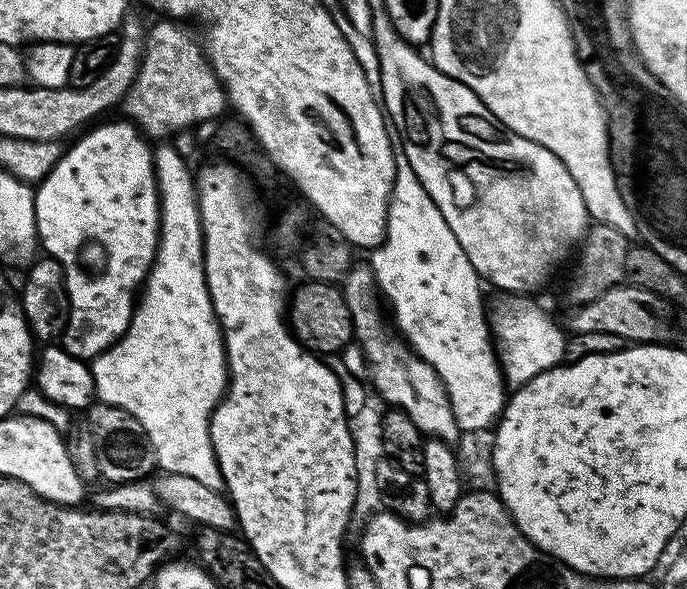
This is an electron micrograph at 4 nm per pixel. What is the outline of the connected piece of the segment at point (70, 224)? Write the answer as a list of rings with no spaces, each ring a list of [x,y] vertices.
[[[119,119],[97,128],[89,127],[85,136],[77,135],[77,140],[61,151],[56,165],[34,188],[39,243],[64,269],[64,289],[69,302],[64,332],[72,332],[72,324],[80,320],[76,316],[80,308],[84,312],[104,312],[104,320],[88,316],[84,344],[100,344],[104,336],[118,341],[132,321],[135,308],[138,284],[128,276],[121,280],[95,280],[96,271],[106,267],[108,260],[150,262],[156,256],[156,243],[160,240],[160,202],[153,149],[148,149],[149,141],[131,120]]]

